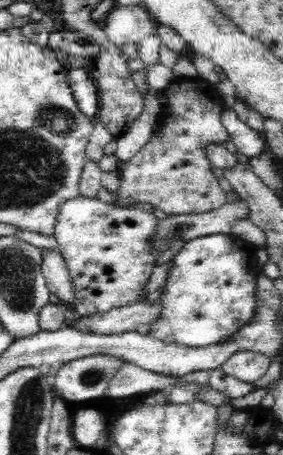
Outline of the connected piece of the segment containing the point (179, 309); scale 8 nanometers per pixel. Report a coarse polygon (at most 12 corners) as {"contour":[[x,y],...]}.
{"contour":[[214,233],[168,260],[176,344],[225,343],[254,318],[256,250]]}

